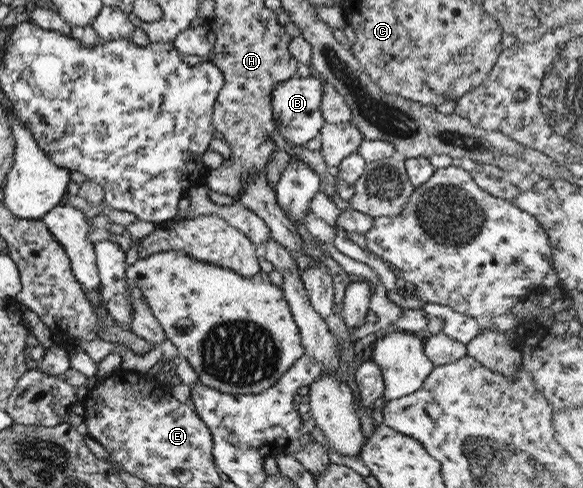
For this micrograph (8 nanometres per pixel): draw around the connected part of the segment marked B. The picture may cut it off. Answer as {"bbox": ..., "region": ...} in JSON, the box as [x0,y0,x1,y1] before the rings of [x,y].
{"bbox":[270,73,324,145],"region":[[[312,73],[306,77],[294,75],[290,79],[277,83],[272,88],[270,103],[275,132],[286,139],[288,143],[292,145],[305,145],[306,141],[310,141],[312,137],[318,136],[319,129],[324,123],[319,110],[323,85],[322,79]]]}

